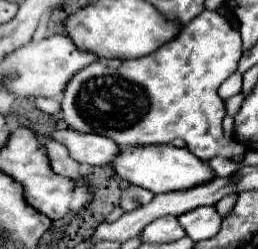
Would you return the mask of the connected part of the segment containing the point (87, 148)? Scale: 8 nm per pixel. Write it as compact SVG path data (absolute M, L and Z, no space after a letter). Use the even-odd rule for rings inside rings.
M66 128L66 130L54 130L48 136L56 138L56 142L66 146L68 154L78 164L106 166L118 154L118 146L110 138L100 134L82 134L72 128Z

